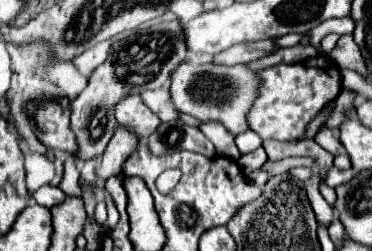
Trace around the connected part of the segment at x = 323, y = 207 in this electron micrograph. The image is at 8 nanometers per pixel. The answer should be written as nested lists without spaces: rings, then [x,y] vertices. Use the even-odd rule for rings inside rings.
[[[317,174],[311,176],[311,178],[305,182],[307,198],[309,198],[309,202],[311,202],[311,208],[313,208],[315,216],[317,216],[317,220],[321,220],[323,224],[329,226],[329,222],[333,220],[333,208],[323,200],[323,196],[321,196],[321,192],[319,192],[319,184],[321,184],[321,180],[319,180]]]

